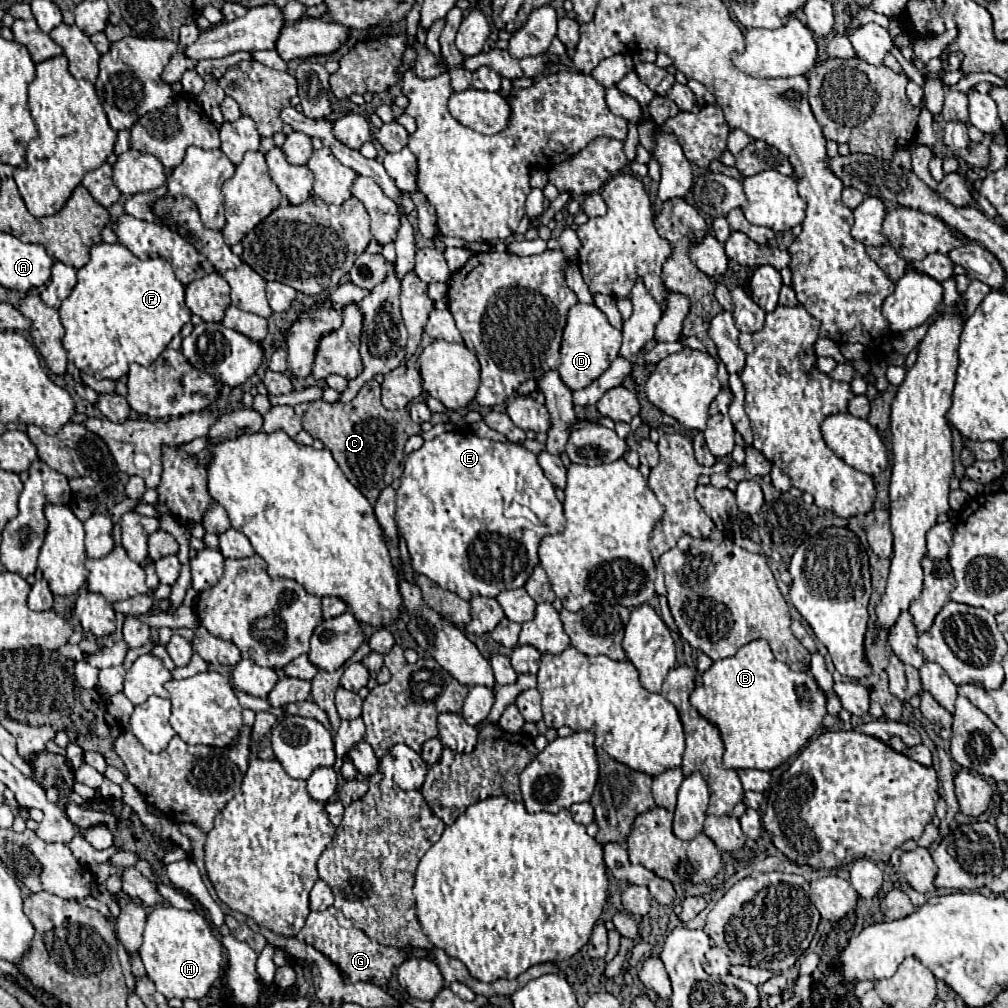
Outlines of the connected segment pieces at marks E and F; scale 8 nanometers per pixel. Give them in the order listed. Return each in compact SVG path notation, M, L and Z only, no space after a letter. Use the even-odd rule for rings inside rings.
M453 430L425 442L419 450L407 456L401 486L397 490L395 520L407 542L413 570L425 574L441 588L459 594L463 600L469 600L475 596L497 596L503 590L521 588L539 562L537 548L541 538L563 528L559 518L551 524L539 522L539 518L535 518L527 508L529 504L561 504L533 452L519 444L479 438L471 430ZM533 490L545 490L545 498Z
M97 244L91 248L89 262L77 270L77 284L69 298L61 302L59 316L65 328L63 348L69 354L69 362L97 380L119 380L133 362L149 366L167 348L171 338L181 332L183 324L191 320L191 310L185 304L185 286L175 278L167 260L139 260L123 244Z

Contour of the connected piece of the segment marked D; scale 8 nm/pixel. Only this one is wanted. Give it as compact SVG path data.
M575 304L569 310L567 326L561 340L561 362L559 362L559 376L569 390L581 390L597 380L611 362L619 356L621 348L621 332L615 330L607 320L605 314L595 304Z

